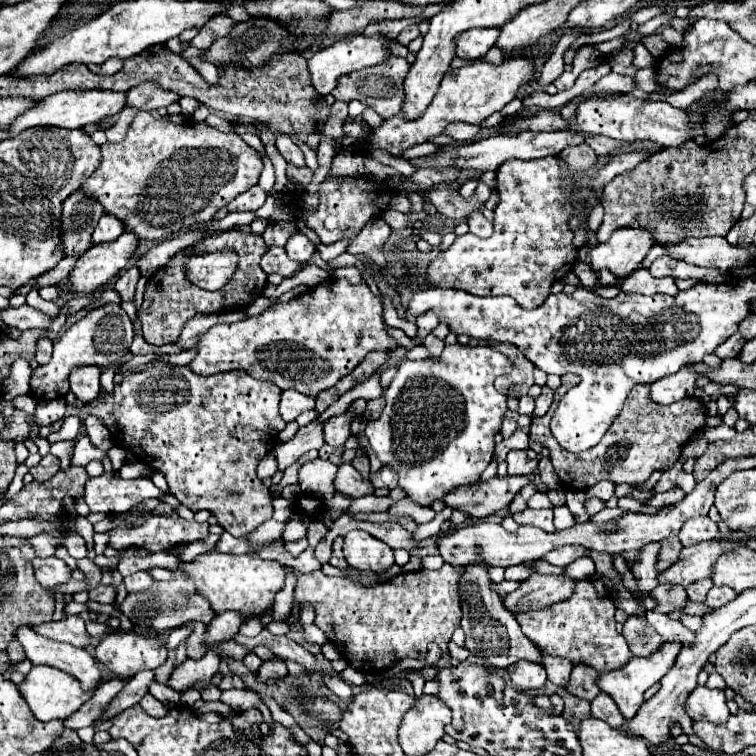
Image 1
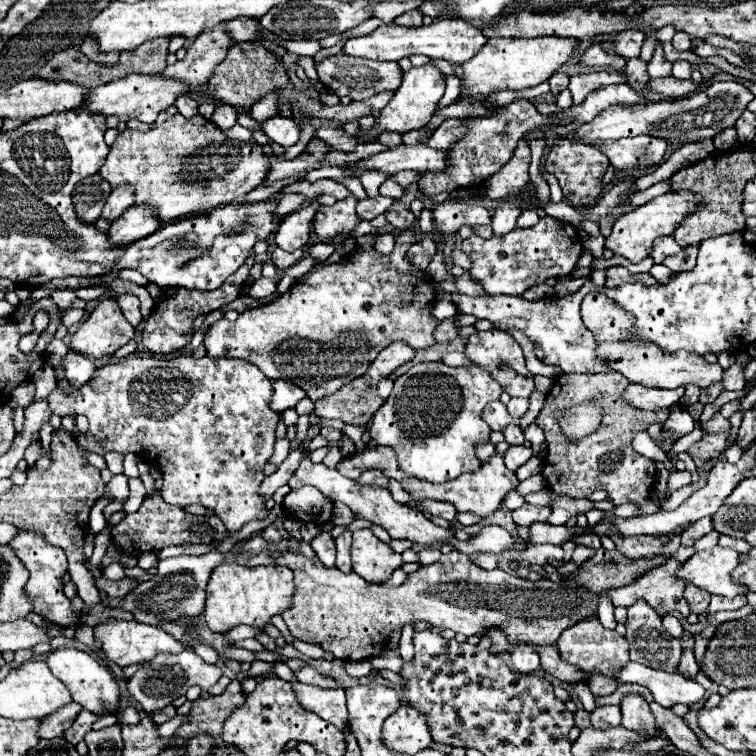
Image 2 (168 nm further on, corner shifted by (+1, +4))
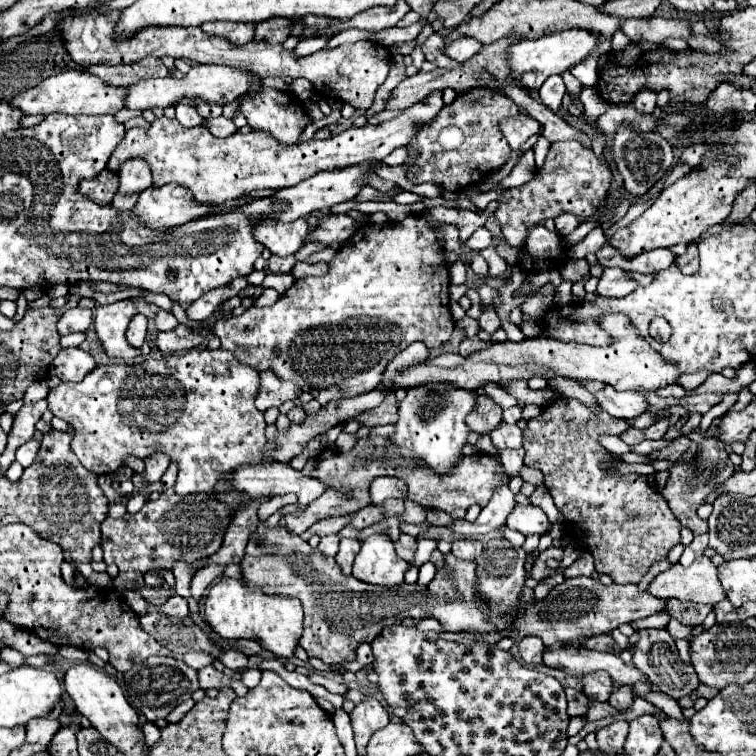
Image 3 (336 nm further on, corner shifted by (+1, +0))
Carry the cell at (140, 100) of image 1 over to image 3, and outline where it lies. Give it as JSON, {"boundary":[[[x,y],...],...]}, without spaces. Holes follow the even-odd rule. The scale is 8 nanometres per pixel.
{"boundary":[[[205,22],[201,26],[203,32],[213,34],[217,38],[225,38],[235,46],[243,46],[253,38],[253,24],[235,24],[235,22]]]}

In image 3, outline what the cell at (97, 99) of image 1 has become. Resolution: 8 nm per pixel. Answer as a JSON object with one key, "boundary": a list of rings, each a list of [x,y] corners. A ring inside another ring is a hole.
{"boundary":[[[193,64],[193,68],[183,76],[183,78],[147,78],[141,82],[135,82],[133,86],[127,86],[127,96],[125,96],[125,108],[129,110],[155,110],[155,108],[169,108],[177,106],[181,100],[183,102],[195,102],[195,98],[209,102],[209,104],[219,104],[225,106],[239,98],[241,94],[247,92],[247,88],[257,82],[259,78],[253,76],[251,72],[239,72],[227,66],[213,66],[213,64]]]}

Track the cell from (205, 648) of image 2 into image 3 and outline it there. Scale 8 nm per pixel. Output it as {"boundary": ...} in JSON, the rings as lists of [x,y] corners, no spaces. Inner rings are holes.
{"boundary":[[[209,664],[209,666],[199,670],[199,684],[201,684],[203,690],[207,690],[207,688],[221,688],[221,676],[223,674],[217,672],[213,664]]]}

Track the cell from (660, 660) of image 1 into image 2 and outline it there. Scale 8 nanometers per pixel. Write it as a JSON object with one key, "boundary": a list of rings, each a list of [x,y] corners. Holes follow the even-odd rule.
{"boundary":[[[639,694],[625,696],[625,700],[621,702],[621,712],[623,712],[621,726],[625,726],[627,730],[643,732],[647,736],[655,734],[655,728],[657,728],[655,718],[649,710],[649,704]]]}

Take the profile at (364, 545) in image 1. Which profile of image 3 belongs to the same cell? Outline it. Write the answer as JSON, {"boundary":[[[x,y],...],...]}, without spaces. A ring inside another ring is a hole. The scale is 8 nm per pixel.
{"boundary":[[[381,534],[369,536],[361,542],[361,550],[353,562],[353,576],[377,584],[377,586],[399,586],[409,564],[401,560],[393,548],[393,542]]]}

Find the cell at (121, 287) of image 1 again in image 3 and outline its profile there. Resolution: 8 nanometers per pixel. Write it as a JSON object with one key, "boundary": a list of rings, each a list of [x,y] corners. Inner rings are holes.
{"boundary":[[[135,314],[127,328],[127,342],[139,348],[145,342],[145,334],[147,334],[147,318],[143,314]]]}

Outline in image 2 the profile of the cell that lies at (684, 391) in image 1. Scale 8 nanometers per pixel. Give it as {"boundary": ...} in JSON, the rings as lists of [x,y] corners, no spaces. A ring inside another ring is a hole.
{"boundary":[[[629,384],[623,392],[623,400],[639,410],[659,410],[669,408],[679,402],[679,398],[685,394],[685,388],[677,390],[655,390],[647,386],[633,386]]]}

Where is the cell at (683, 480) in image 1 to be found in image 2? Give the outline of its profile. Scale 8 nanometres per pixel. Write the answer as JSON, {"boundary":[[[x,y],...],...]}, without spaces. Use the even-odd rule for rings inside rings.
{"boundary":[[[637,432],[637,434],[633,434],[631,446],[633,446],[633,450],[635,450],[637,454],[641,454],[641,456],[645,456],[645,458],[651,458],[651,460],[661,460],[671,472],[678,471],[667,454],[651,440],[651,436],[649,436],[647,432]]]}

